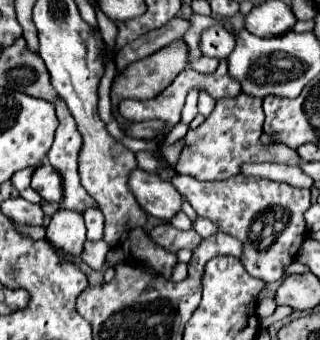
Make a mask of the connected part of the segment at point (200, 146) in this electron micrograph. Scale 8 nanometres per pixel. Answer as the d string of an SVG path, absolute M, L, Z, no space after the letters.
M242 93L236 99L216 101L216 107L210 113L210 117L206 117L200 127L188 131L188 135L184 137L186 147L182 149L176 171L184 175L192 175L200 181L216 181L216 179L228 179L232 175L238 175L242 163L276 161L276 163L298 165L300 157L294 149L260 143L262 123L264 123L262 101L256 101L256 97L244 97Z

